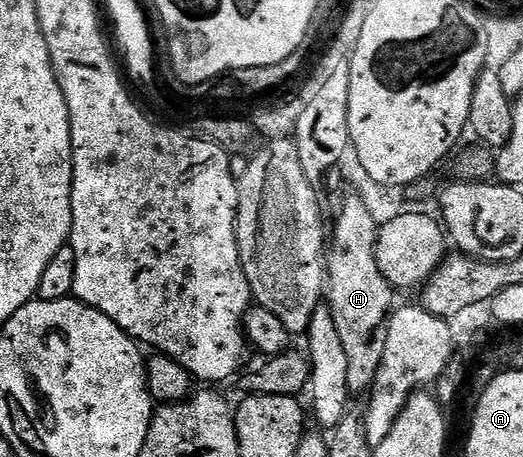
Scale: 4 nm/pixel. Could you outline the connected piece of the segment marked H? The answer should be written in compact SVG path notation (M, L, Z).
M348 199L340 216L336 219L336 228L331 228L330 242L326 247L326 306L334 317L334 326L338 329L338 338L342 341L342 349L346 352L346 385L349 396L364 395L373 390L378 369L382 365L384 352L384 332L386 324L394 310L392 295L394 289L382 277L382 269L378 269L376 260L376 233L378 222L372 211L360 199Z

